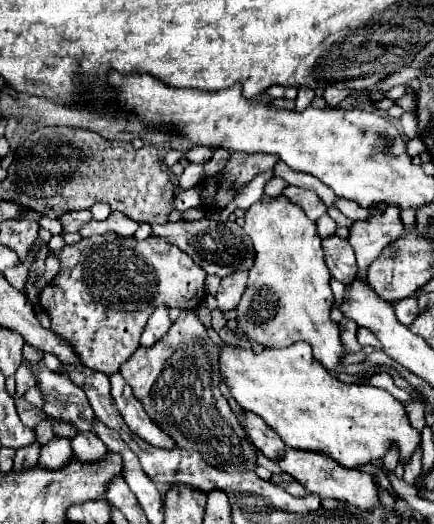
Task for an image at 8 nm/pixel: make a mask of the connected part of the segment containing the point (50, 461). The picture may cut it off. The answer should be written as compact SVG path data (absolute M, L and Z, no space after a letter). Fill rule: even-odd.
M54 436L46 446L40 448L40 458L38 464L42 468L50 468L50 470L60 470L64 464L68 464L72 460L72 448L70 448L70 440L66 438L58 438Z

